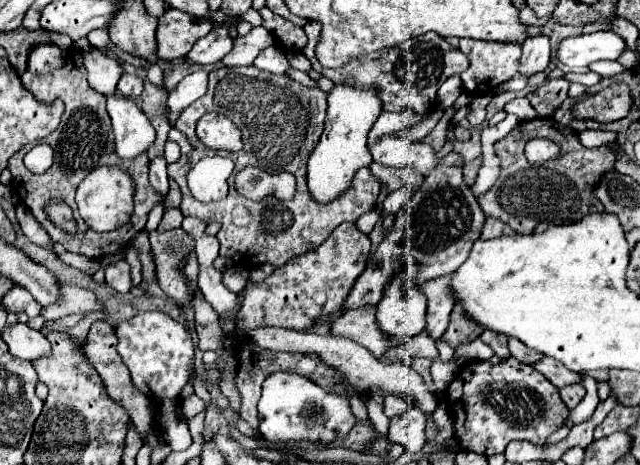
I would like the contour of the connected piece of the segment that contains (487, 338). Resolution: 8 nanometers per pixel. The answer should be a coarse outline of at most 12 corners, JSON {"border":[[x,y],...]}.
{"border":[[486,331],[480,335],[498,357],[510,357],[506,347],[508,337]]}

